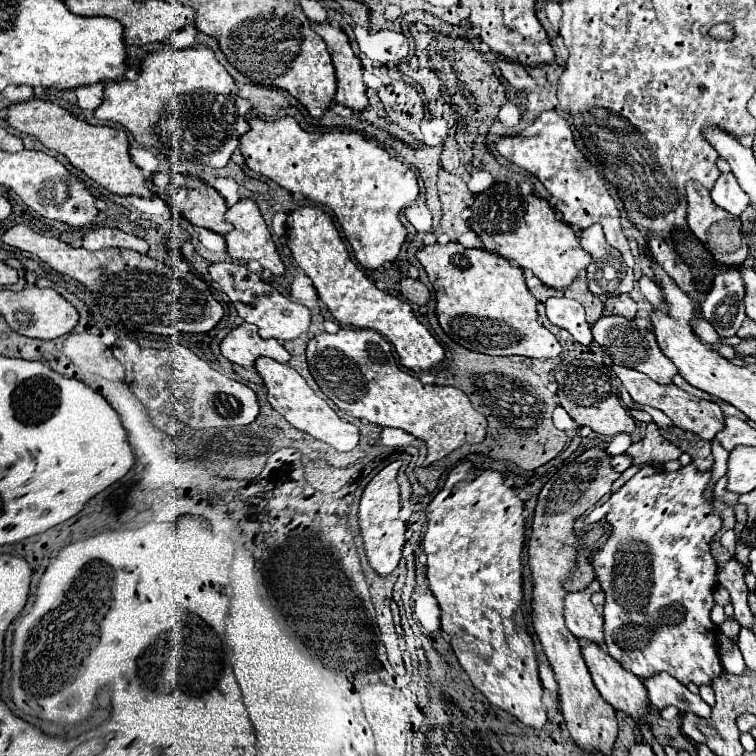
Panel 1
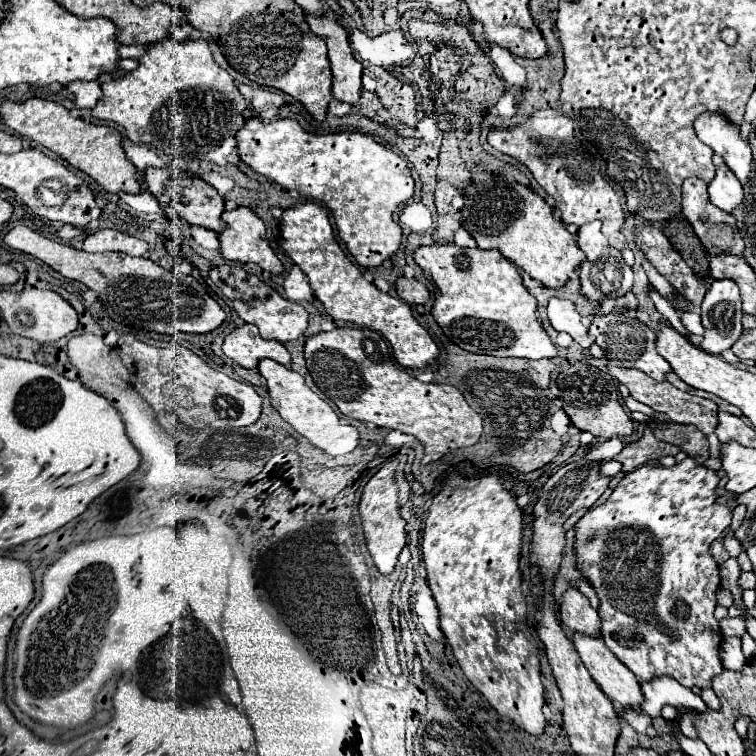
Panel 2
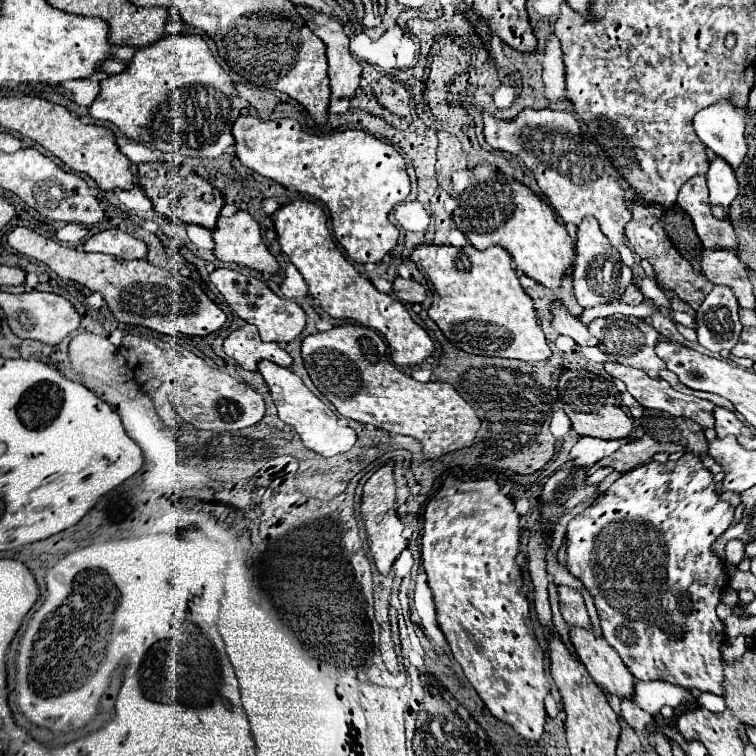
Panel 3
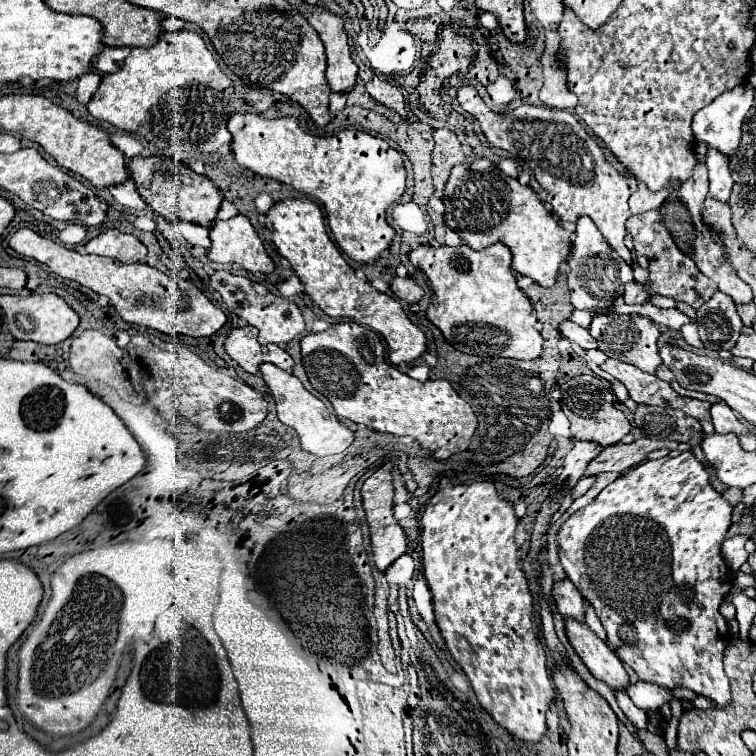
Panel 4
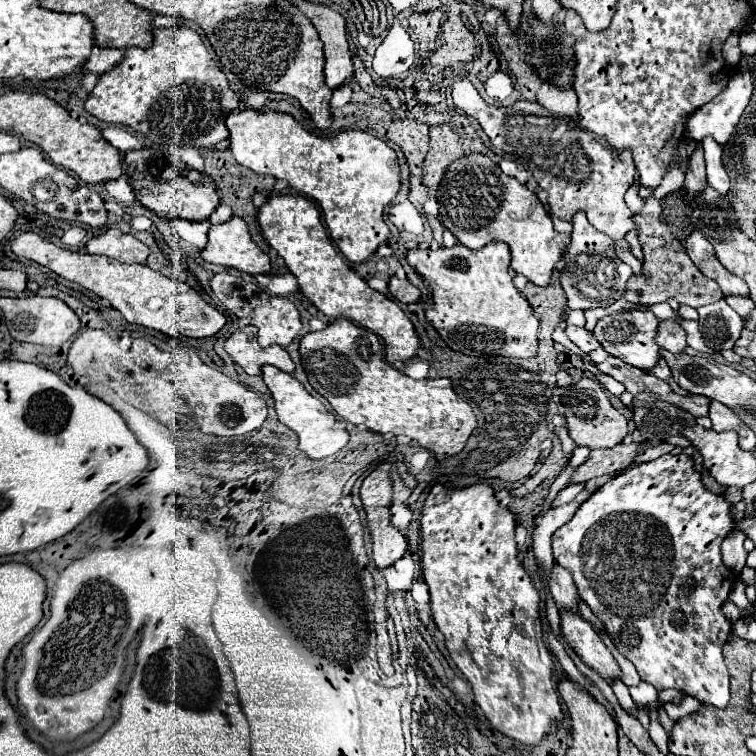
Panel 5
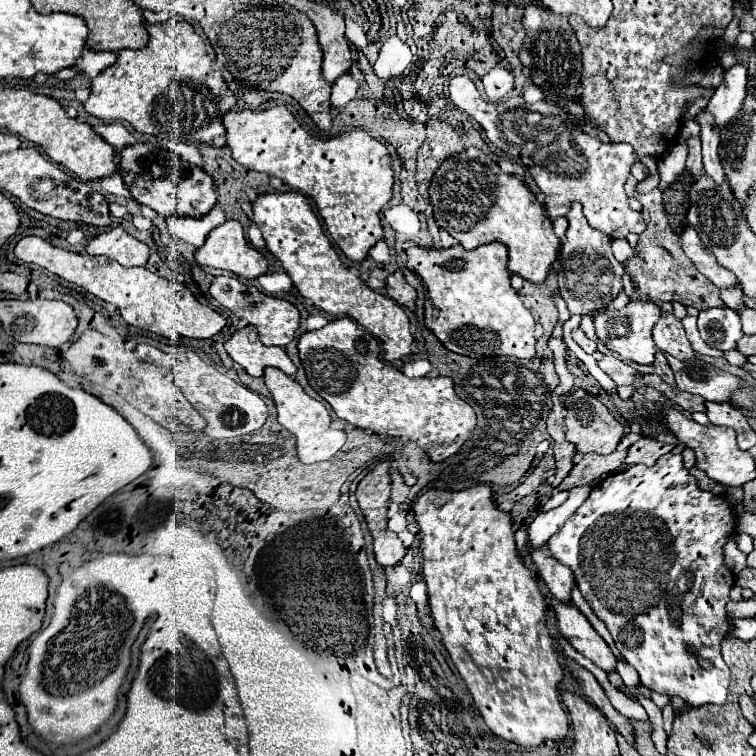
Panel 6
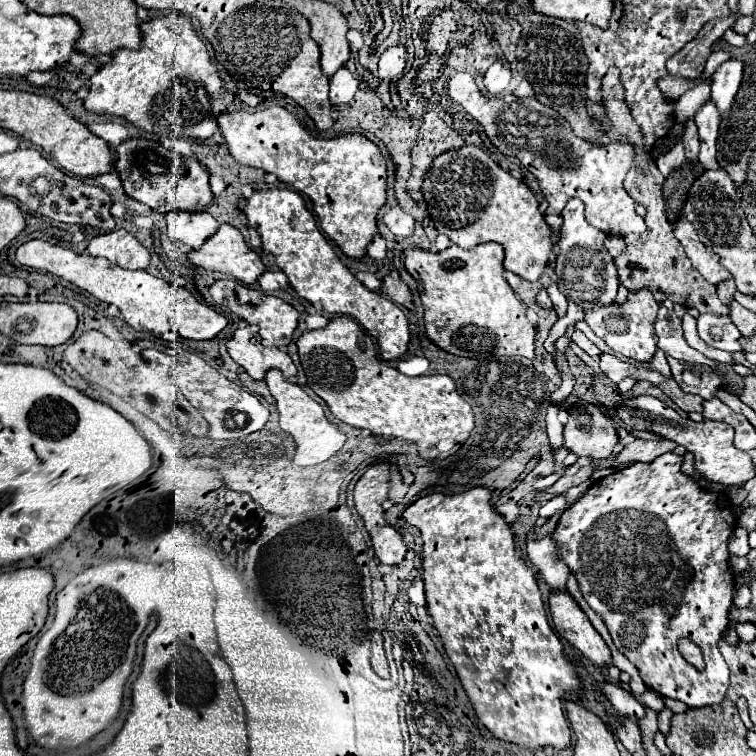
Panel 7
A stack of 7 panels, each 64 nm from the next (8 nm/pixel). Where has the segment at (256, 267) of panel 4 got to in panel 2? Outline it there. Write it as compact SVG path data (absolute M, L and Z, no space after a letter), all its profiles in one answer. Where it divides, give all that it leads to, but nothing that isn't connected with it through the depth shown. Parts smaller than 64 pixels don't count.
M238 206L230 212L224 212L222 220L228 224L228 228L220 232L218 238L222 246L220 252L226 260L244 264L256 262L262 270L268 270L270 274L284 272L282 262L270 248L266 226L254 210L250 210L248 206Z

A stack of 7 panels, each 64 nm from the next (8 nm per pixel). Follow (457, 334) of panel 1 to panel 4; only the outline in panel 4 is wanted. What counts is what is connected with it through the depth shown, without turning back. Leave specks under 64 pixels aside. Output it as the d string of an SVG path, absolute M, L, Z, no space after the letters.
M468 244L450 248L450 246L418 246L410 252L410 262L422 270L434 292L434 300L428 306L428 320L436 324L446 342L452 344L456 350L476 356L504 356L516 360L536 360L544 352L544 338L538 330L538 320L532 310L530 298L518 288L516 274L512 270L512 254L504 244L492 244L486 250L472 250Z

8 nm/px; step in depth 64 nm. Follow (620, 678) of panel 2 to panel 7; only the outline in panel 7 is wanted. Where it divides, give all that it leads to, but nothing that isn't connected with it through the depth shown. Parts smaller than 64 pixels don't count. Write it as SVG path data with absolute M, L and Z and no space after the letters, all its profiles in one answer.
M558 592L550 596L550 612L556 630L564 640L578 648L596 666L606 668L612 664L610 648L568 592Z

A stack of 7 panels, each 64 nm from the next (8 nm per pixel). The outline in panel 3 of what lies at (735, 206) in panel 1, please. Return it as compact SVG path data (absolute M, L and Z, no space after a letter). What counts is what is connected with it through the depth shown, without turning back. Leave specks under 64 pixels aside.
M712 160L708 170L708 188L710 188L710 204L718 204L730 208L734 198L738 196L738 180L734 176L732 166L726 160Z

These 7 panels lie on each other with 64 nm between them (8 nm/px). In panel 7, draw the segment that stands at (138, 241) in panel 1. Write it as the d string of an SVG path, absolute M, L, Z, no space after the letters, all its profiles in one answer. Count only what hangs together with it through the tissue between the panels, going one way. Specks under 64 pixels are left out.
M114 228L88 242L90 256L104 256L126 270L142 270L150 262L148 250L124 228Z

